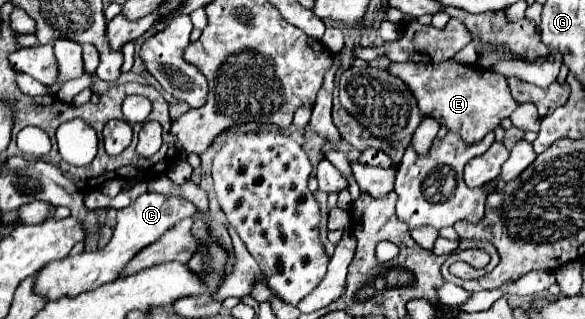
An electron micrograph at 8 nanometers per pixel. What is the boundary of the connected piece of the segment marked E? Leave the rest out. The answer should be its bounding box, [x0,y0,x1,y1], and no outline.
[386,59,520,145]

